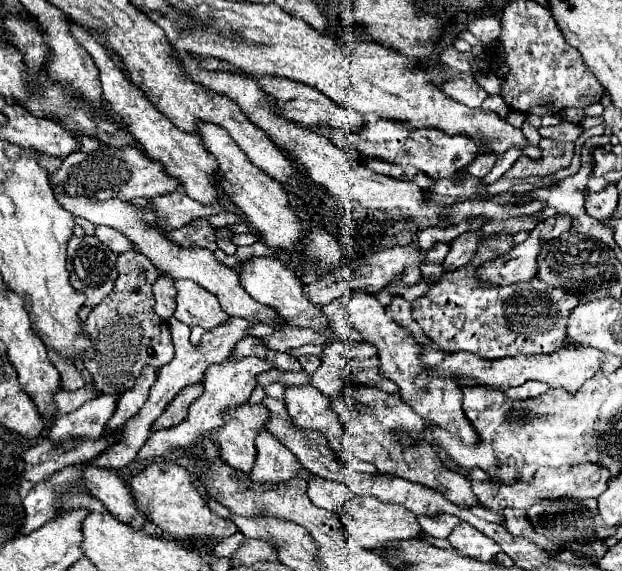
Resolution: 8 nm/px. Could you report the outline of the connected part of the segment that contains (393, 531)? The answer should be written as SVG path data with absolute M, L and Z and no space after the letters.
M350 495L344 509L338 511L338 517L344 527L344 537L348 541L360 543L366 549L380 547L384 541L392 541L392 539L400 539L400 541L412 539L412 537L418 537L418 533L422 531L416 521L416 515L412 515L408 509L394 503L382 503L370 495L362 495L362 497Z

